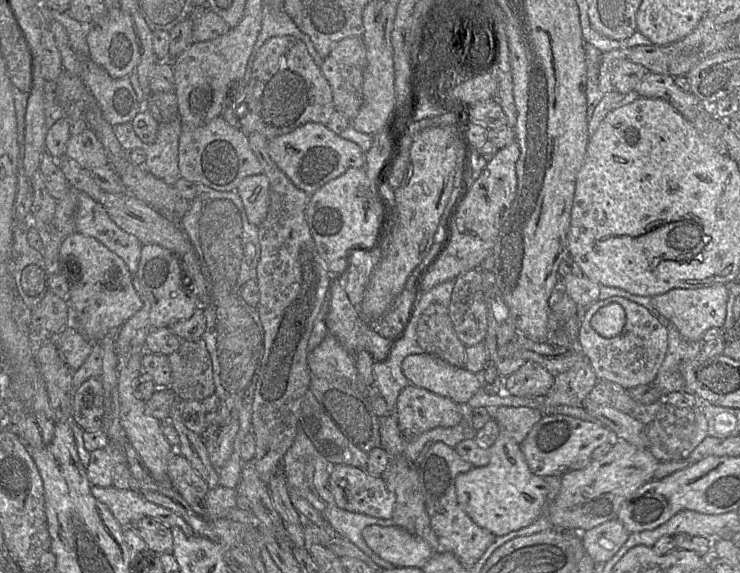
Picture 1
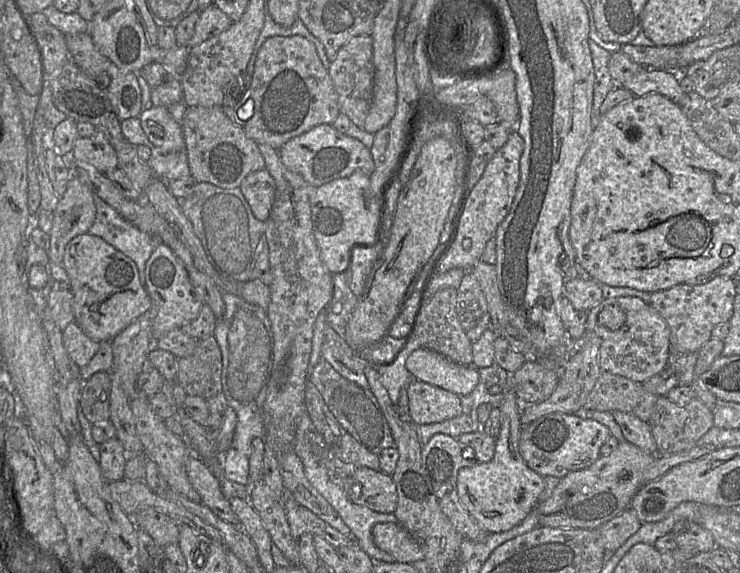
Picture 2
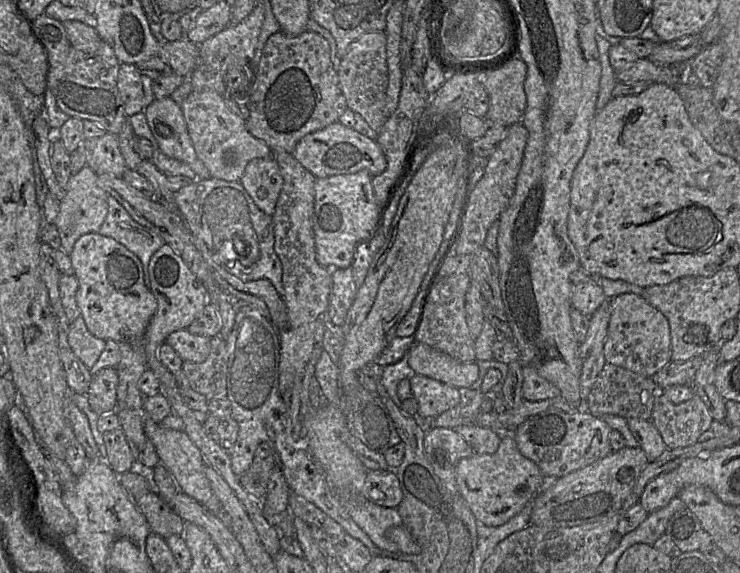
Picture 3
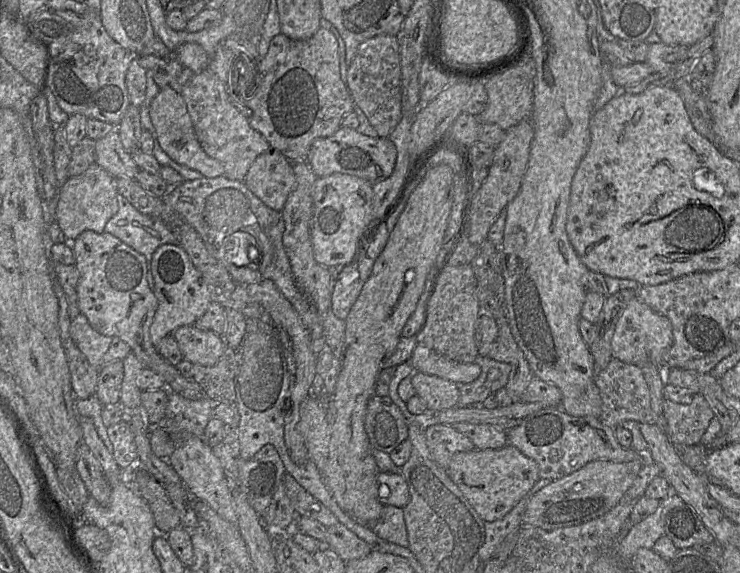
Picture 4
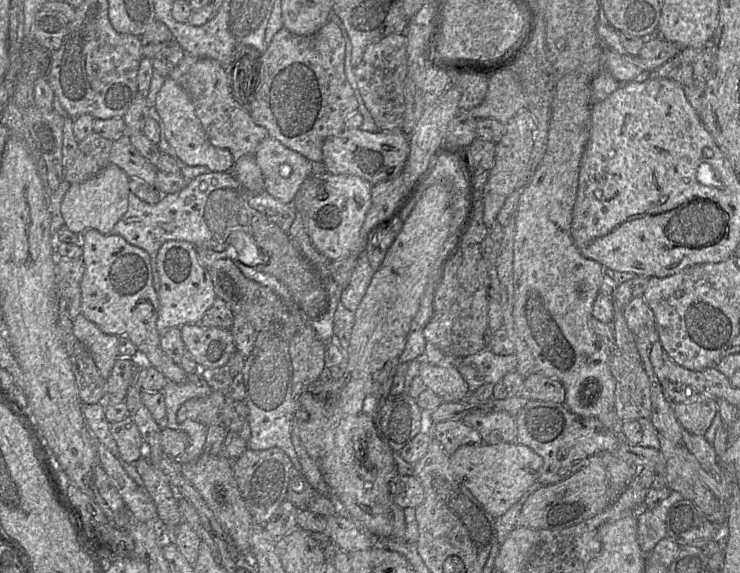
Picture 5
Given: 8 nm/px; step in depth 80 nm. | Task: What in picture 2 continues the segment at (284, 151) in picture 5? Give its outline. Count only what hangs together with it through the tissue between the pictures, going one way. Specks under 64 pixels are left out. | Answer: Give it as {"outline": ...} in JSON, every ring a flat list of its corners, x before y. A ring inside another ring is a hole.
{"outline":[[266,169,251,172,239,187,254,216,260,221,266,221,275,197,275,181,270,173]]}

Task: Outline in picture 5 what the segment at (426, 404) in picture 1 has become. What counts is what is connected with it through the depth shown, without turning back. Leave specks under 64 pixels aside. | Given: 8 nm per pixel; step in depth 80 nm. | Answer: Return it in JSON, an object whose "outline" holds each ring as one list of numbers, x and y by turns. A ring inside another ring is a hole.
{"outline":[[421,362,419,377,426,388,443,402,460,402,469,392,467,383,455,366,437,366]]}

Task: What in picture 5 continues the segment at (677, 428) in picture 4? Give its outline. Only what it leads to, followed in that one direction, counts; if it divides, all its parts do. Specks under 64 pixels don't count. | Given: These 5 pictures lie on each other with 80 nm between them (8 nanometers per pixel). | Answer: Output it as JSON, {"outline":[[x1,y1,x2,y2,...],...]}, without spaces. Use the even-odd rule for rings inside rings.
{"outline":[[700,395,693,402,673,404,673,411,685,430,694,435,704,436,718,408,716,399]]}

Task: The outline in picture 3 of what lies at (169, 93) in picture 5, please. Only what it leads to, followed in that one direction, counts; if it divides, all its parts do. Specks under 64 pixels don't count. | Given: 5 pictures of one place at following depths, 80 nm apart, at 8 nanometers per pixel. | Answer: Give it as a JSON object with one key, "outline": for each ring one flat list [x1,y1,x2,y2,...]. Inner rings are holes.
{"outline":[[171,97,155,98,145,113,160,151,189,165,198,179,210,178,209,170,196,154,181,106]]}

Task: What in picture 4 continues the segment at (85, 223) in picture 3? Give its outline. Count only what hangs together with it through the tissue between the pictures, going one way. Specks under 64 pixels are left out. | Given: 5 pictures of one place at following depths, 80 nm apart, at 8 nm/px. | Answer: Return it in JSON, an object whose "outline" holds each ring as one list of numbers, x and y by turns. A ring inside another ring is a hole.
{"outline":[[96,163,92,164,81,175,69,178,60,191,54,165,45,165,45,186,42,199,51,200,58,193,59,202,55,213,55,222,67,240,74,241,87,230,105,233,105,225,118,211,119,193,116,186,116,178]]}

